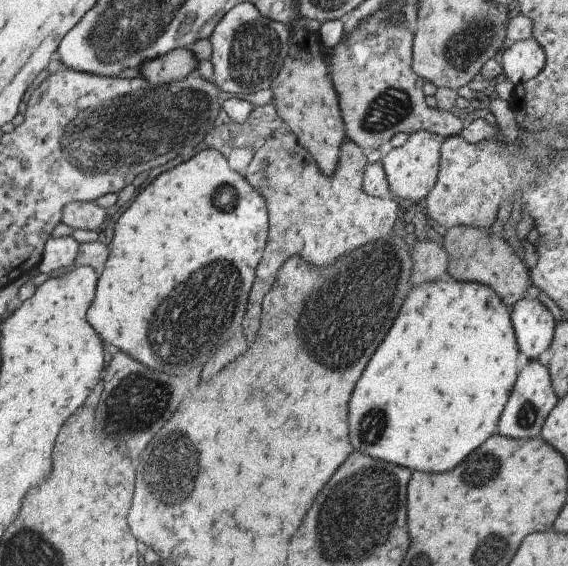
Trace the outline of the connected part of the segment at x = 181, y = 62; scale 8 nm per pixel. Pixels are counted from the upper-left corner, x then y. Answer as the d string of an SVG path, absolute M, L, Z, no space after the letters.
M190 48L169 51L163 57L145 61L139 71L147 81L157 84L169 84L187 79L199 67L200 60Z

